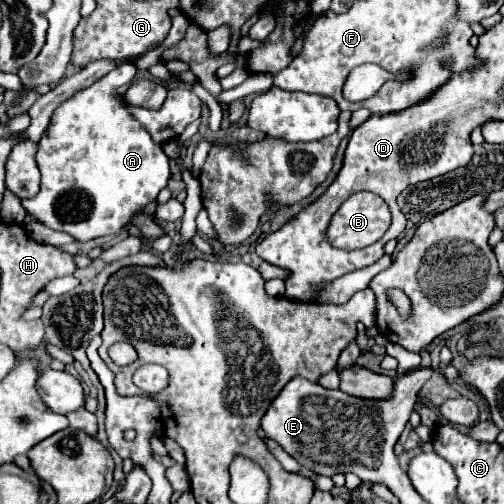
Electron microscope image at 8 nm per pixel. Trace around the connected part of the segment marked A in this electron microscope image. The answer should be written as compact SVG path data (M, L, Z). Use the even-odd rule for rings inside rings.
M134 65L116 67L112 73L96 81L90 89L76 93L72 99L64 101L52 113L52 121L44 131L44 137L40 139L36 151L36 163L42 173L40 193L28 201L22 201L26 211L32 213L40 223L58 231L66 231L78 241L114 235L130 221L136 211L154 201L158 193L168 185L170 163L166 153L162 151L162 145L154 143L144 127L140 127L140 123L130 117L130 113L116 99L118 89L132 83L134 75Z

